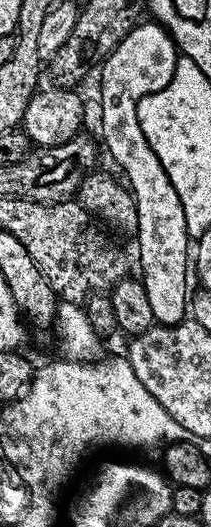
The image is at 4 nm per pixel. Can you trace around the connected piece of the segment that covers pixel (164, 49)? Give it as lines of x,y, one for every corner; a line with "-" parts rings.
146,20
138,21
137,25
133,27
133,30
131,32
127,32
127,36
123,36
123,40
119,45
114,48
113,51
110,52
109,55
106,56
104,62
101,63
99,67
99,75
101,74
101,138
100,141
103,143
105,141
105,146
107,149
109,149
109,154
111,157
114,158
115,161
117,161
117,166
119,169
122,170
120,173
123,175
124,181
127,183
130,190
133,192
133,199
135,200
135,204
137,205
137,229
135,231
135,237
137,237
137,258
139,261
141,261
141,271
139,271
139,277
141,279
141,282
143,285
147,288
147,301
151,303
151,316
153,317
154,323
158,326
174,326
175,324
179,324
180,322
186,321
187,318
187,311
190,309
191,306
191,289
189,290
189,278
191,282
191,239
189,237
189,233
187,232
187,216
183,216
183,204
179,200
179,192
175,192
175,184
171,184
171,180
167,176
167,172
163,168
163,164
159,160
157,156
155,156
155,152
151,148
149,144
147,144
147,140
143,136
143,130
139,128
139,112
137,111
137,105
139,104
139,100
143,100
143,96
151,96
155,92
159,92
163,88
167,88
167,84
171,84
171,80
175,76
175,68
177,67
177,59
179,57
179,51
177,49
177,45
173,42
173,37
169,34
168,30
165,29
164,26
161,25
160,22
156,20
148,20
149,22
145,22

